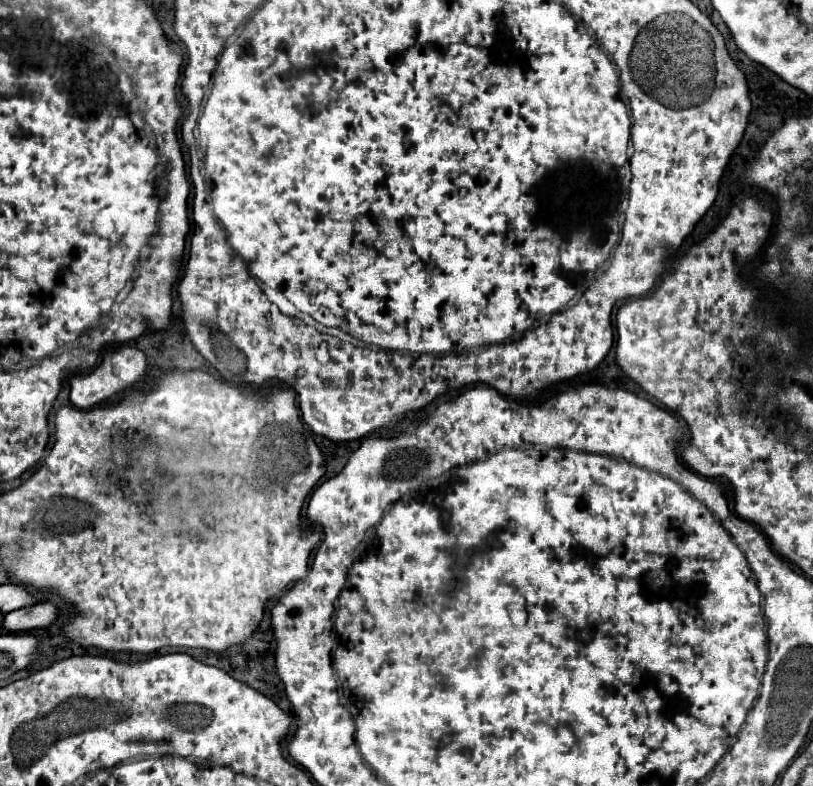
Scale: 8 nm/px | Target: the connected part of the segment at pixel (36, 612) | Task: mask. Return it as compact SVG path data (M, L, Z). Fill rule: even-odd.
M37 603L25 609L17 609L5 615L3 619L3 629L9 633L19 633L19 631L29 631L37 627L47 627L53 619L57 617L57 607L51 603Z

